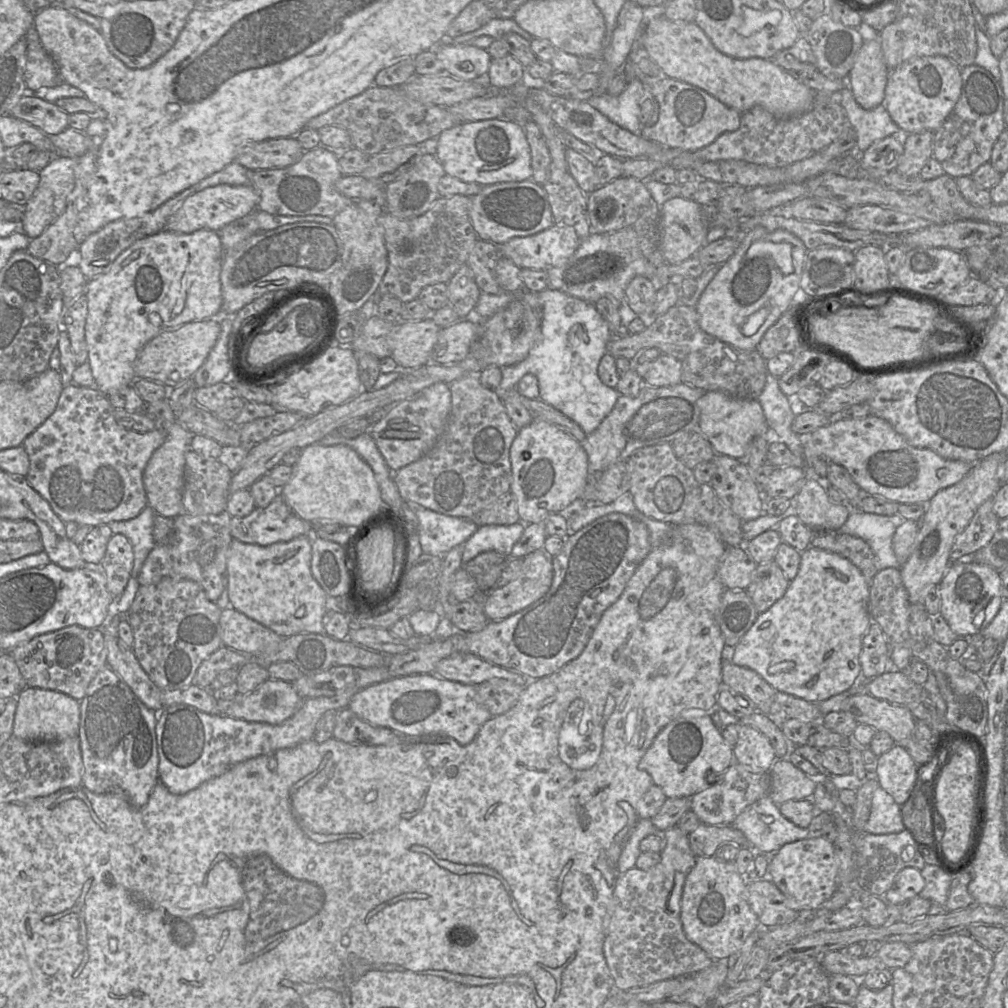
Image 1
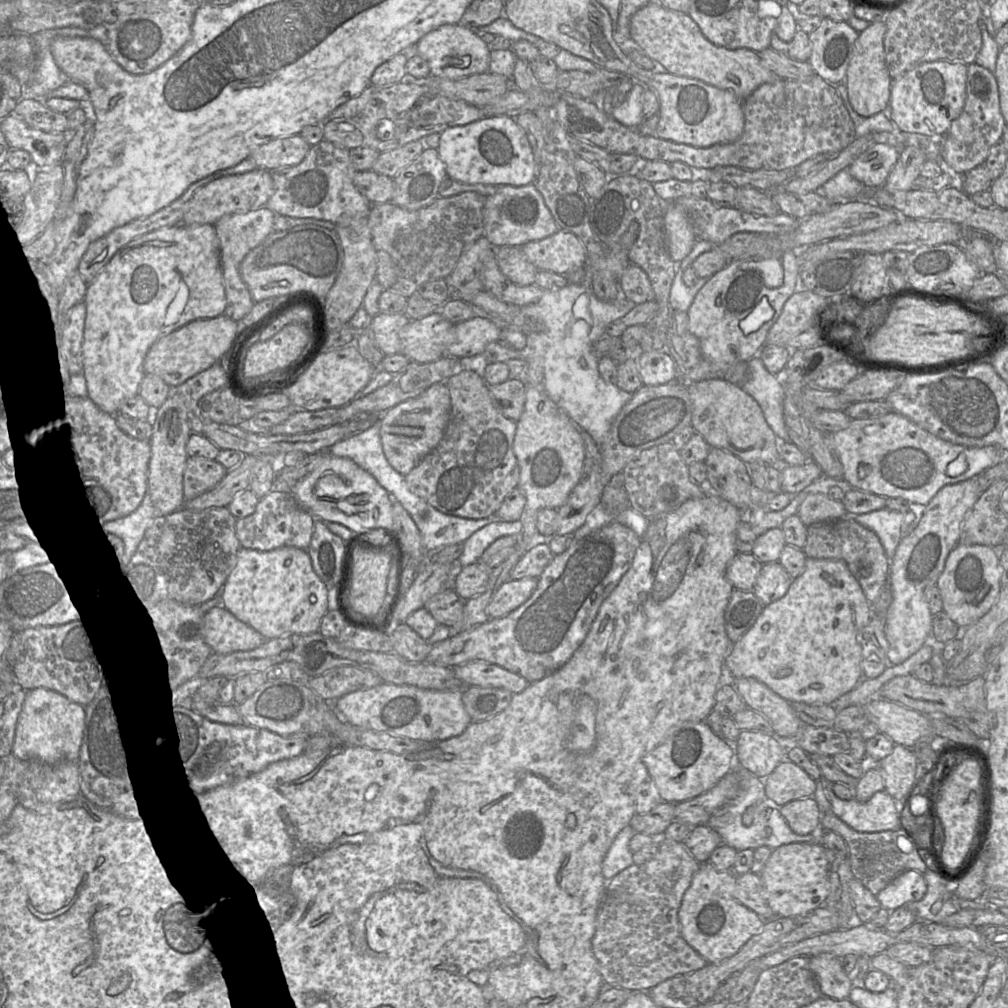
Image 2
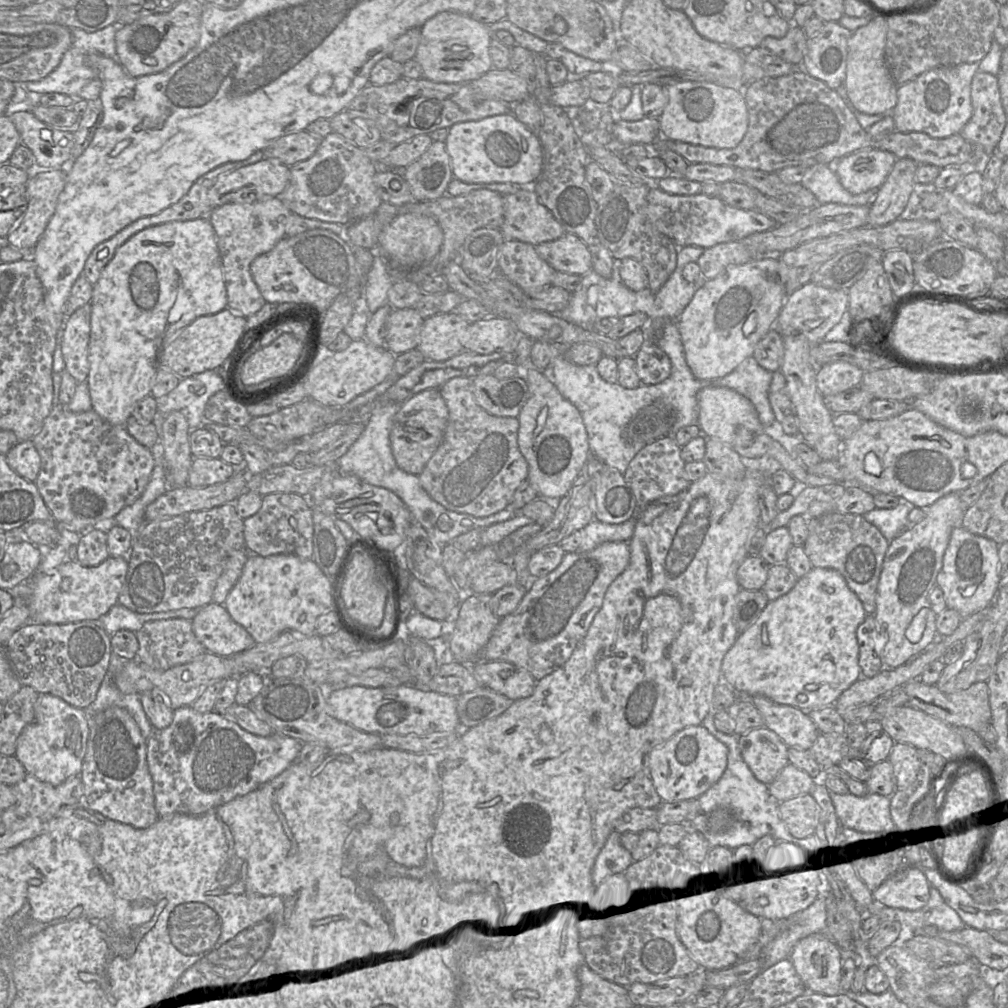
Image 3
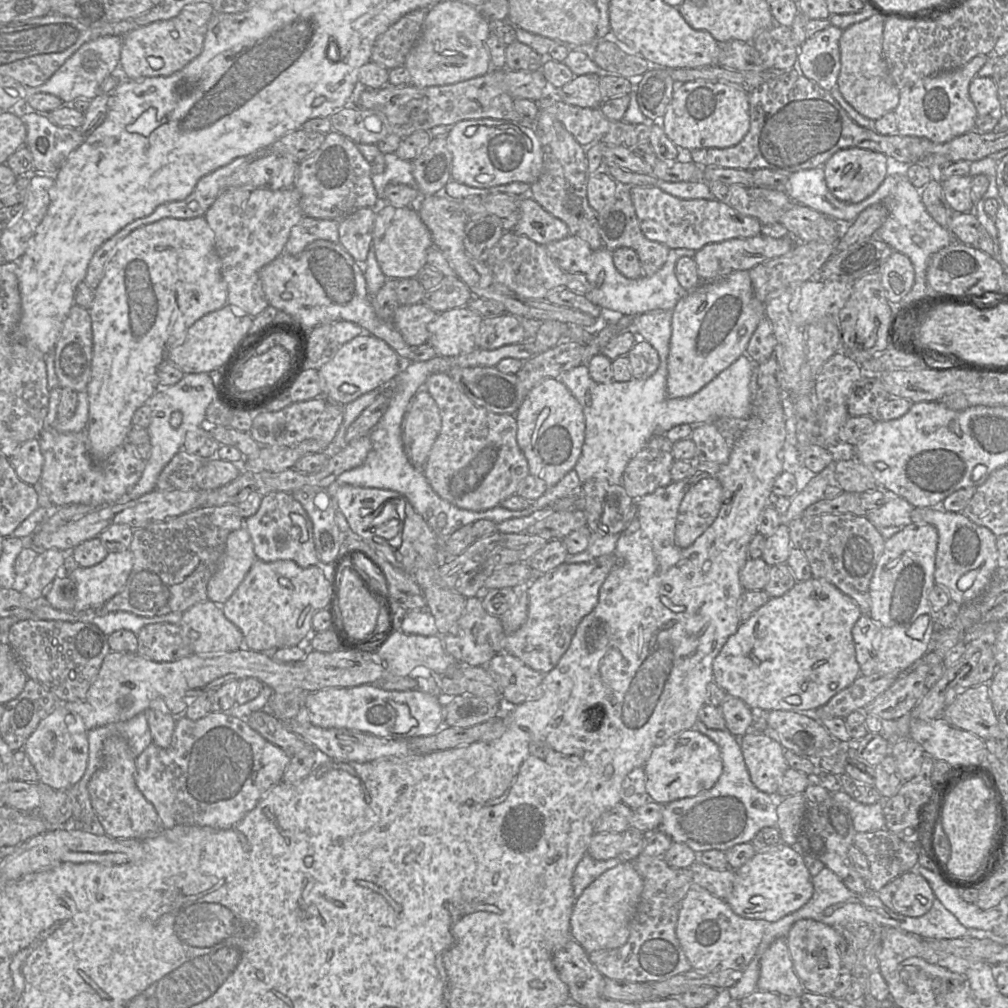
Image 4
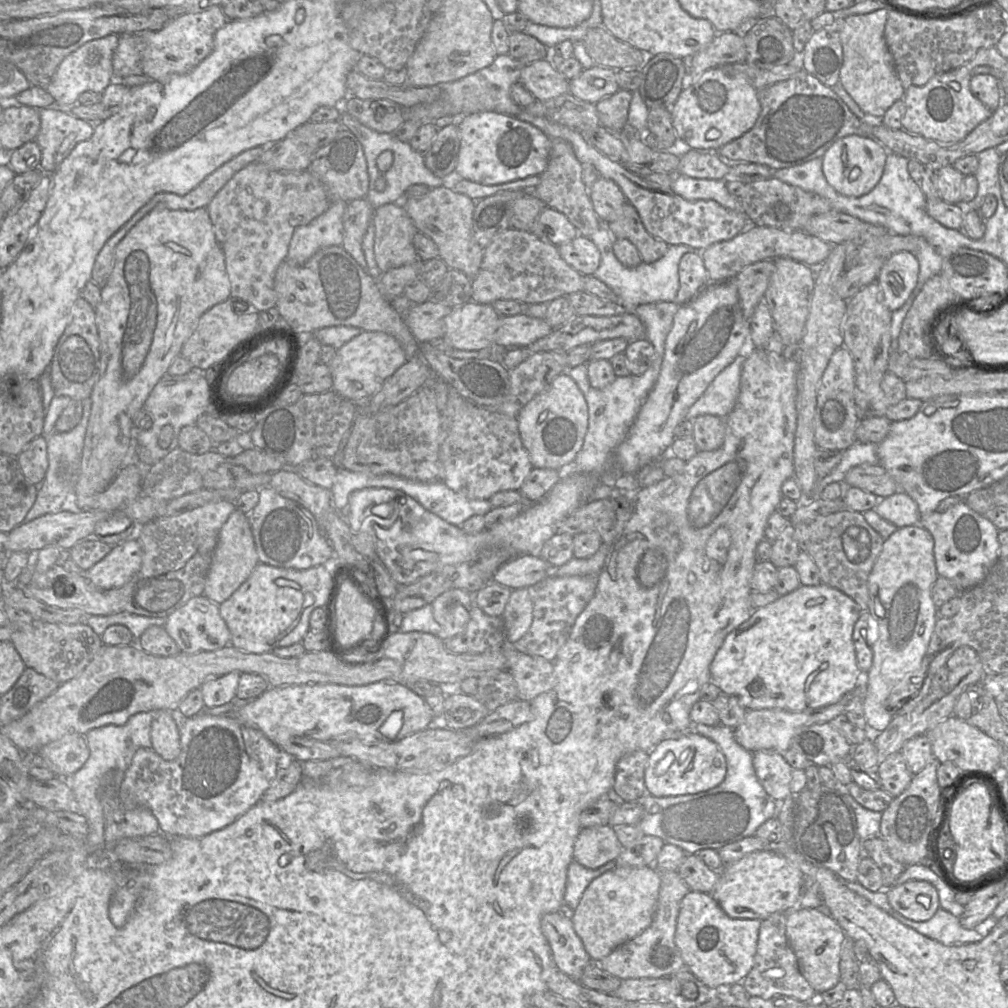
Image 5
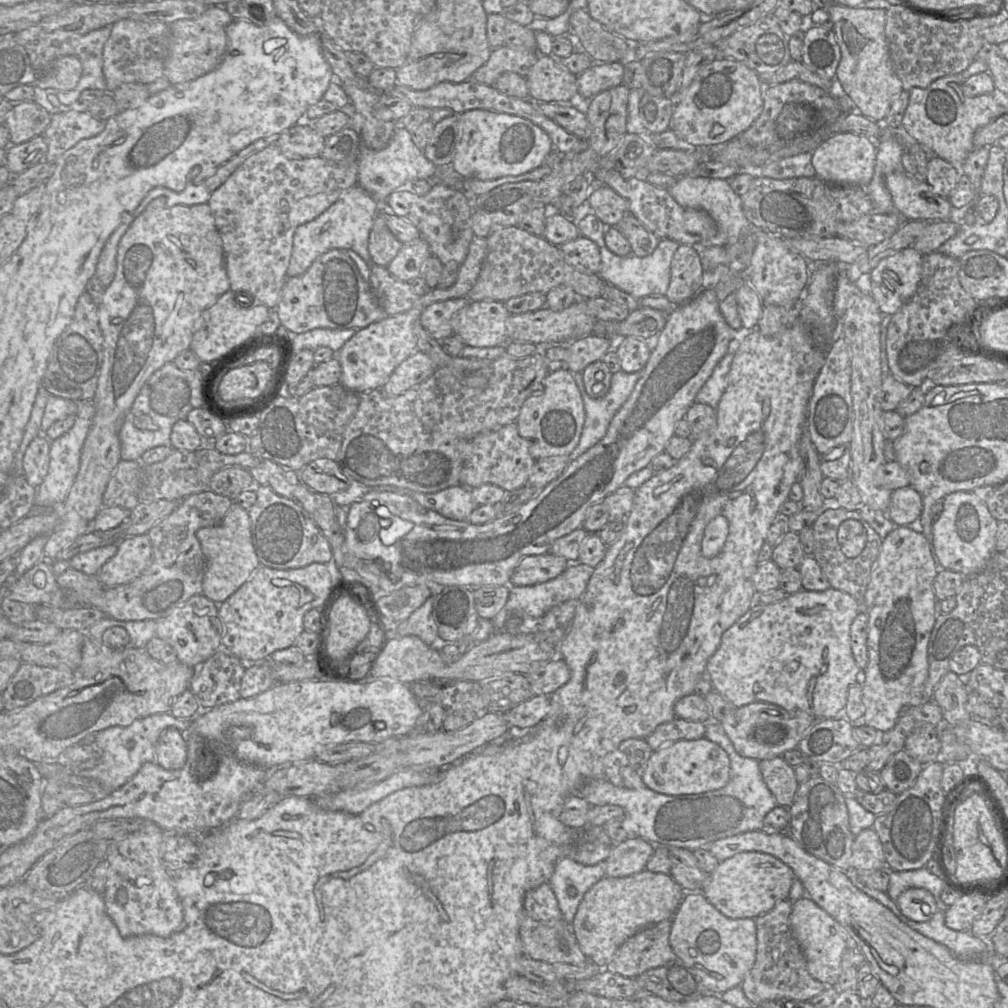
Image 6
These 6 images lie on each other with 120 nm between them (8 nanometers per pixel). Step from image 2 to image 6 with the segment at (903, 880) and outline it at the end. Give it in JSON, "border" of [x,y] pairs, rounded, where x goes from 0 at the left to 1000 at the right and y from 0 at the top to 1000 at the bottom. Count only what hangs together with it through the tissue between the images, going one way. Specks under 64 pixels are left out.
{"border":[[[902,881],[888,895],[898,910],[911,916],[922,914],[931,904],[926,888],[916,881]]]}

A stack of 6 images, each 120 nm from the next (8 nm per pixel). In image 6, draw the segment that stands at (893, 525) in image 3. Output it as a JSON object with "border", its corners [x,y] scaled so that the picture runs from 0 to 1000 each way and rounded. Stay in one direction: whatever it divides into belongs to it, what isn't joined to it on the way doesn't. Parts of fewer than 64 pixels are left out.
{"border":[[[904,482],[892,484],[884,489],[880,512],[888,522],[900,522],[912,515],[915,508],[913,490]]]}

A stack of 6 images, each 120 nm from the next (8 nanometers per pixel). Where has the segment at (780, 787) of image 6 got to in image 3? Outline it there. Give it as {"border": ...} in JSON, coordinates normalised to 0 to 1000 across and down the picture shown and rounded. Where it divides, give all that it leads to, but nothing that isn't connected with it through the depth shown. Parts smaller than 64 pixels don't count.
{"border":[[[753,721],[732,731],[736,752],[754,776],[765,778],[783,757],[782,740],[766,724]]]}

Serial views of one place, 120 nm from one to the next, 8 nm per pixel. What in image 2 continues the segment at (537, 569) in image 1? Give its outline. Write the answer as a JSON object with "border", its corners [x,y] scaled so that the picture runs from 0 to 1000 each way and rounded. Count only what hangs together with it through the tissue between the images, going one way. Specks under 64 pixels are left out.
{"border":[[[534,573],[505,574],[500,577],[483,602],[487,614],[499,612],[520,599],[534,580]]]}

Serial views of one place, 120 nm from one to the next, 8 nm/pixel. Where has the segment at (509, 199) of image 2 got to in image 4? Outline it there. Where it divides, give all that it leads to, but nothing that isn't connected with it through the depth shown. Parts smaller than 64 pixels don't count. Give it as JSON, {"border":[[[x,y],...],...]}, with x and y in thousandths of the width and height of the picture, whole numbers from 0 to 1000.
{"border":[[[516,195],[516,216],[510,231],[522,234],[535,243],[560,237],[564,233],[563,223],[537,205],[528,195]]]}

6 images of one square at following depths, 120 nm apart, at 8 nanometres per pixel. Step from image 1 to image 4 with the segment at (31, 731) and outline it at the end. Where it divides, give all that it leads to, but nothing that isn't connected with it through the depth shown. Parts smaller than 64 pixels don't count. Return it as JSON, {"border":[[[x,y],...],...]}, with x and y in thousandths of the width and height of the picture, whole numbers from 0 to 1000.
{"border":[[[63,697],[40,715],[35,725],[26,734],[23,742],[38,770],[39,777],[52,783],[66,783],[82,771],[87,759],[88,736],[81,712],[70,707]]]}

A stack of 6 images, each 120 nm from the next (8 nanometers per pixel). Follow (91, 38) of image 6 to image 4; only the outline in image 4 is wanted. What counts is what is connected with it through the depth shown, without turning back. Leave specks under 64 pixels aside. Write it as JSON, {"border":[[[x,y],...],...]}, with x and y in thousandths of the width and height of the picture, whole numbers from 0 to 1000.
{"border":[[[102,36],[83,43],[45,82],[32,86],[33,92],[52,93],[68,104],[76,97],[93,98],[99,94],[99,85],[105,76],[117,70],[121,44],[120,36]]]}

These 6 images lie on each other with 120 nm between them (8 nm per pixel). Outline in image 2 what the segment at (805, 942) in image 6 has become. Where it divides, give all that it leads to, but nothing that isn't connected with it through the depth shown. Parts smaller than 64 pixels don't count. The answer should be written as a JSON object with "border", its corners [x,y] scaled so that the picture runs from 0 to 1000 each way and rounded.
{"border":[[[821,945],[803,950],[816,988],[828,992],[841,991],[845,980],[850,976],[846,968],[841,968],[835,958],[834,951]]]}

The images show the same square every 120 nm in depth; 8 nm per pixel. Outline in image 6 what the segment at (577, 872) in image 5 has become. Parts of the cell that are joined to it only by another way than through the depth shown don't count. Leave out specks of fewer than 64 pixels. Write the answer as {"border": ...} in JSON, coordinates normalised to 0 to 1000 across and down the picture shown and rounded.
{"border":[[[564,850],[554,853],[544,876],[561,914],[567,917],[580,886],[601,869],[601,861],[601,854],[578,858]]]}

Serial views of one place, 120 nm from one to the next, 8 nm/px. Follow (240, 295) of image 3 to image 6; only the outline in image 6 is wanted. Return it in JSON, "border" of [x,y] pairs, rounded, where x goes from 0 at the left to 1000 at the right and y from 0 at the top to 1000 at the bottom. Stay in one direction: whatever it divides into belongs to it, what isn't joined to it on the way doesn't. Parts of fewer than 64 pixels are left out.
{"border":[[[271,141],[244,157],[205,200],[221,241],[228,288],[239,289],[247,293],[253,302],[273,307],[285,277],[294,226],[314,216],[341,189],[354,182],[355,160],[347,164],[334,164],[318,155],[287,157]]]}

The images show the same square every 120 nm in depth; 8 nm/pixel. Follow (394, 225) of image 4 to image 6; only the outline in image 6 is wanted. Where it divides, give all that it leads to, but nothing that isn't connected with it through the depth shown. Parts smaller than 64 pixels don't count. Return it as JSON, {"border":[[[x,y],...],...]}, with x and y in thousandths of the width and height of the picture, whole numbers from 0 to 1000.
{"border":[[[379,211],[372,215],[366,232],[365,248],[370,262],[384,265],[399,245],[385,226]]]}

